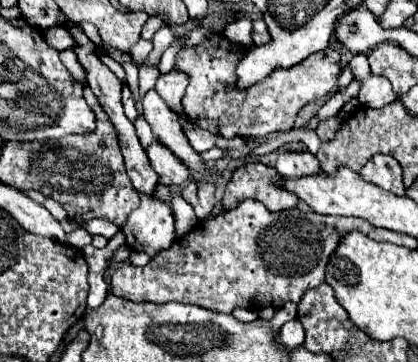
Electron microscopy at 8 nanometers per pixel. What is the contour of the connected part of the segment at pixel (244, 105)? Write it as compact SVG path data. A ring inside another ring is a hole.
M214 35L200 45L182 49L182 53L178 55L176 67L190 77L190 85L184 93L182 105L184 113L196 127L228 139L237 135L262 139L276 131L290 131L294 127L298 111L306 103L330 95L336 87L340 75L340 53L328 47L304 59L300 65L294 65L292 69L276 69L276 73L272 73L264 81L248 89L236 89L234 69L244 55L244 49L246 47L228 41L224 35Z

